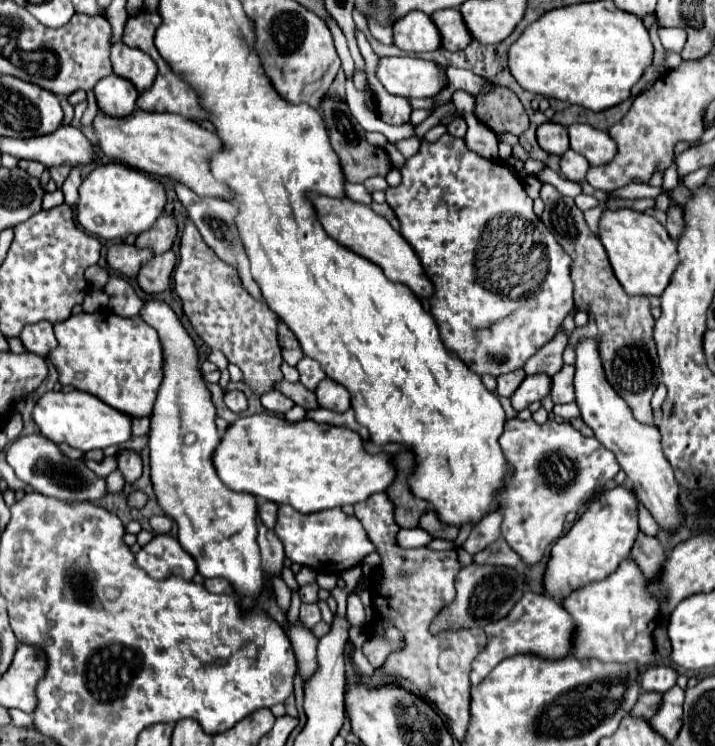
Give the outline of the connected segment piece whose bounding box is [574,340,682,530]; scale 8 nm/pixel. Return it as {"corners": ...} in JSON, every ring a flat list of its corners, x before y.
{"corners":[[582,340,576,346,574,386,576,386,576,404,582,412,582,420,594,430,596,438,616,454,616,460,620,468,626,472,628,484,634,488,638,498,644,502,644,506,652,512,652,516,662,528,666,530,676,528,682,520,682,510,676,508,678,482,674,478,672,466,662,454,660,432,656,426,646,426,634,420,628,404,606,382,594,340]]}

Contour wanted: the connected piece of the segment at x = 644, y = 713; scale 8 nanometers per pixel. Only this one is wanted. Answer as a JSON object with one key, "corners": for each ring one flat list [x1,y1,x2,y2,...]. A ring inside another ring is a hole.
{"corners":[[642,692,640,694,640,700,634,704,634,710,630,716,640,716,644,720,650,720,654,716,654,712,658,710,662,702,662,696,656,694,656,692]]}

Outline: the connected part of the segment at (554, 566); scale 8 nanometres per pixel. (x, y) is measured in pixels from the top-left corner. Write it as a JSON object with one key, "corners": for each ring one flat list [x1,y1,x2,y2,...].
{"corners":[[624,486,604,490,600,496,596,496,596,500,592,500,588,510,576,520,576,524,552,544,544,572,546,592,554,596,568,596,576,588,582,588,584,584,608,578,620,566,620,562,624,562,630,556,636,534,638,534,636,496]]}

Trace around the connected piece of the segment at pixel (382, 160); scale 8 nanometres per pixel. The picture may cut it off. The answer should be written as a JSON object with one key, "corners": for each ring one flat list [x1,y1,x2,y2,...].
{"corners":[[326,94,320,100,318,110,322,112,322,118,324,118,326,126,330,128,330,142,332,142,334,152,340,156,340,162,342,162,342,168,344,168,344,176,346,176,348,182,356,184,356,182,364,182,370,176,386,176,390,172,392,162,390,162,388,152,384,148,378,148,378,146,368,144,366,130,352,116,350,106,344,100,340,100,336,94,334,96,328,96]]}

